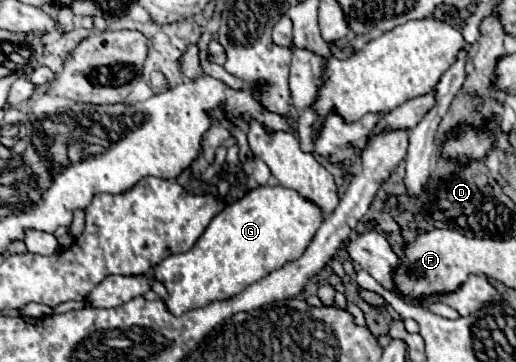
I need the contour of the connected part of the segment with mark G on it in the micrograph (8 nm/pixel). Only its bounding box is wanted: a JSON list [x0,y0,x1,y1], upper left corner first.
[155,186,321,316]

